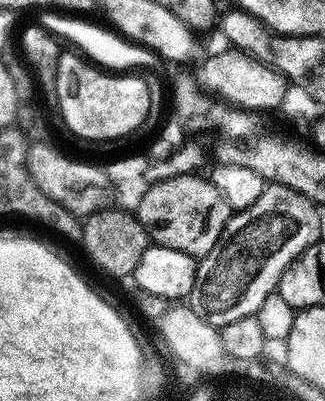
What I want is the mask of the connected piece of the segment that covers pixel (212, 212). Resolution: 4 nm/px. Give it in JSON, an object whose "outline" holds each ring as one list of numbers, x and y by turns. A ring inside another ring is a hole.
{"outline":[[185,173,160,178,157,183,150,184,136,200,134,214,155,246,199,257,214,249,233,212,222,193,214,189,211,178,204,176,203,179,200,173]]}

